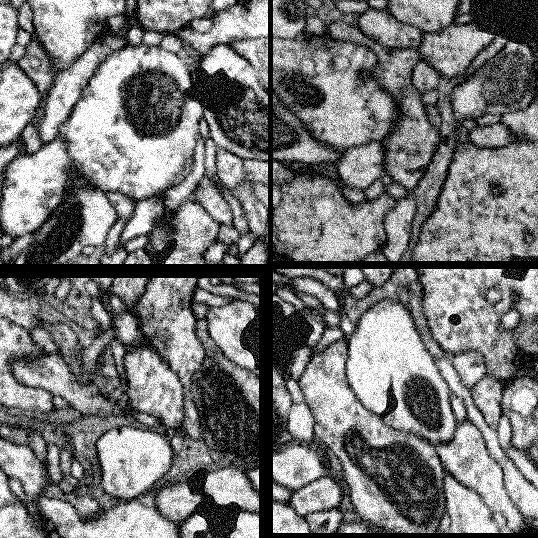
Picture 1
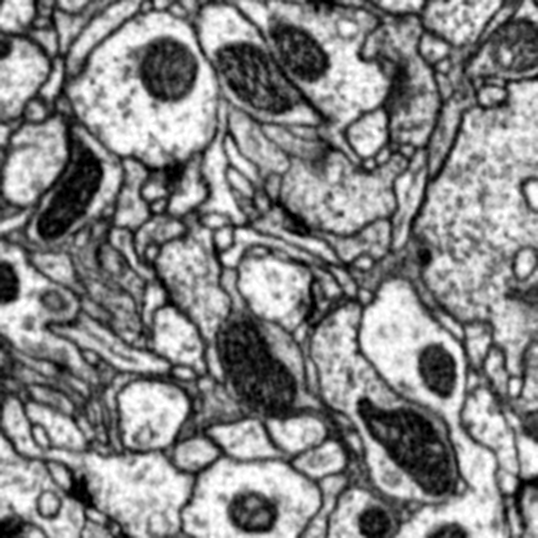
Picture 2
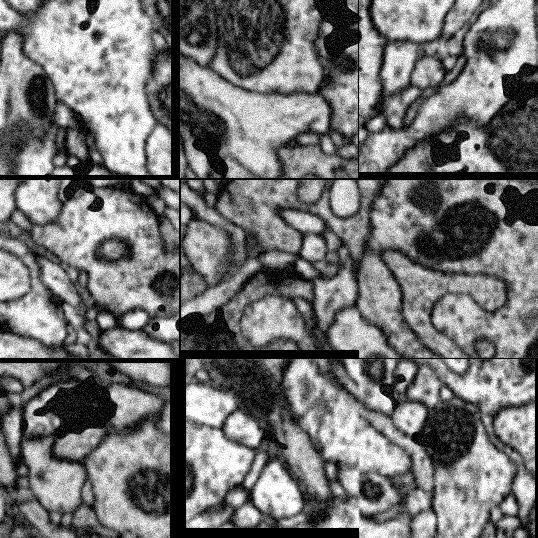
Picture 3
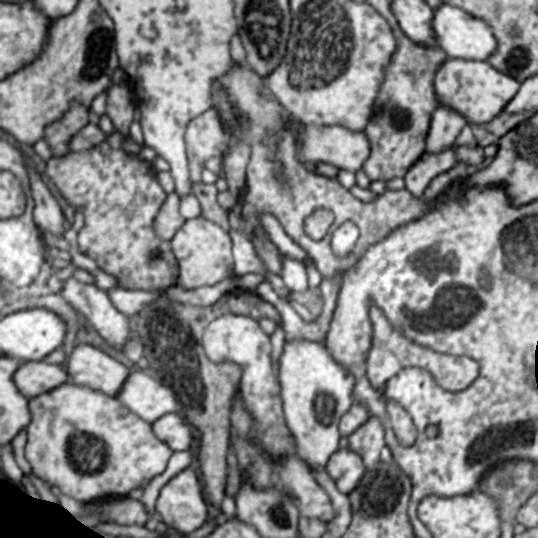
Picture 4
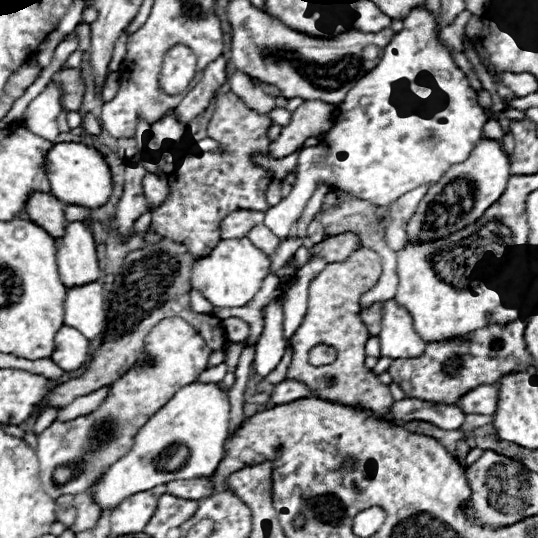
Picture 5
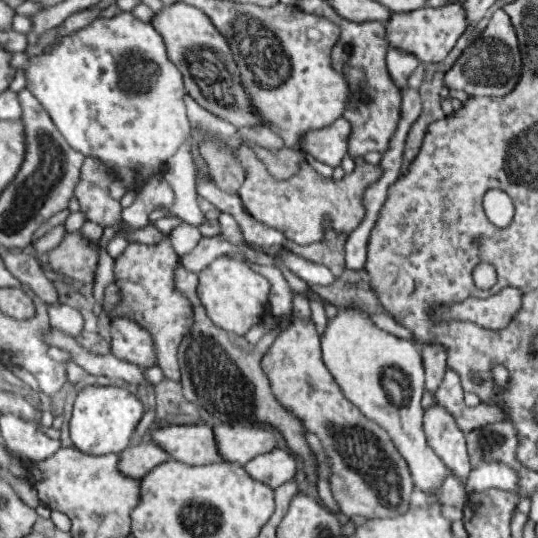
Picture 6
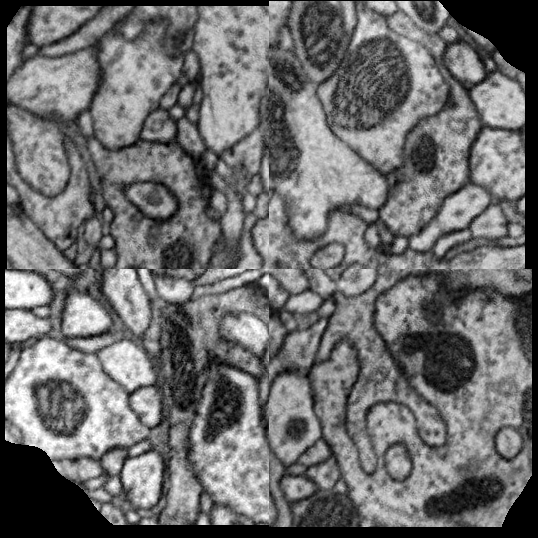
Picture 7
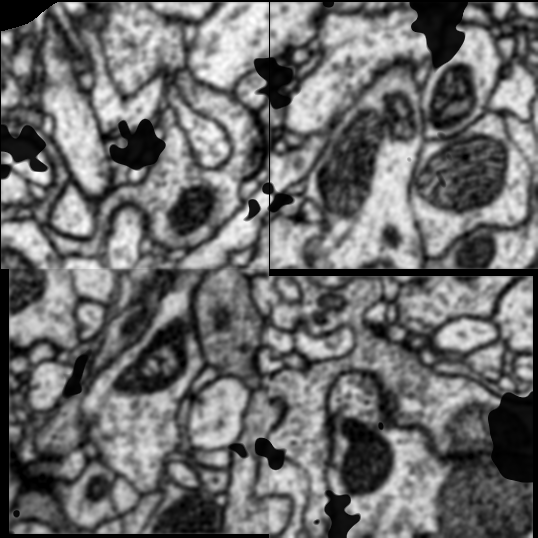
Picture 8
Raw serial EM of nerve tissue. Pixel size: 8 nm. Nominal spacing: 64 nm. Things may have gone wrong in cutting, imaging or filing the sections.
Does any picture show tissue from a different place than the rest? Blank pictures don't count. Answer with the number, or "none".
none

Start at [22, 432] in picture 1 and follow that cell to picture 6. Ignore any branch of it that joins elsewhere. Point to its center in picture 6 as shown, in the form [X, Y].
[9, 403]

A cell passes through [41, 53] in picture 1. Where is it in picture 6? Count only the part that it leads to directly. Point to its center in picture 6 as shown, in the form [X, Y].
[16, 43]

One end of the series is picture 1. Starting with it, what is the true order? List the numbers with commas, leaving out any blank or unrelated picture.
1, 2, 6, 5, 4, 3, 7, 8

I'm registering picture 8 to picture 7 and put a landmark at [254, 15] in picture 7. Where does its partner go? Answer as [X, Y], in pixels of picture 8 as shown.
[388, 39]

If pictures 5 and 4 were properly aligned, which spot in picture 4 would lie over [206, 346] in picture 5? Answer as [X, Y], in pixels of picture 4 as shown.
[250, 318]

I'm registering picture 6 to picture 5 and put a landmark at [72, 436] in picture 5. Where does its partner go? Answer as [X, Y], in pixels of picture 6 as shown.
[355, 481]

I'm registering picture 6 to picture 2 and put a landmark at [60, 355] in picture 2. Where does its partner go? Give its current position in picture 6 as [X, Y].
[18, 354]

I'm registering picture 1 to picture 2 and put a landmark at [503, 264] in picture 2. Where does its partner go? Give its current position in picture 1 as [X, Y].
[492, 301]

